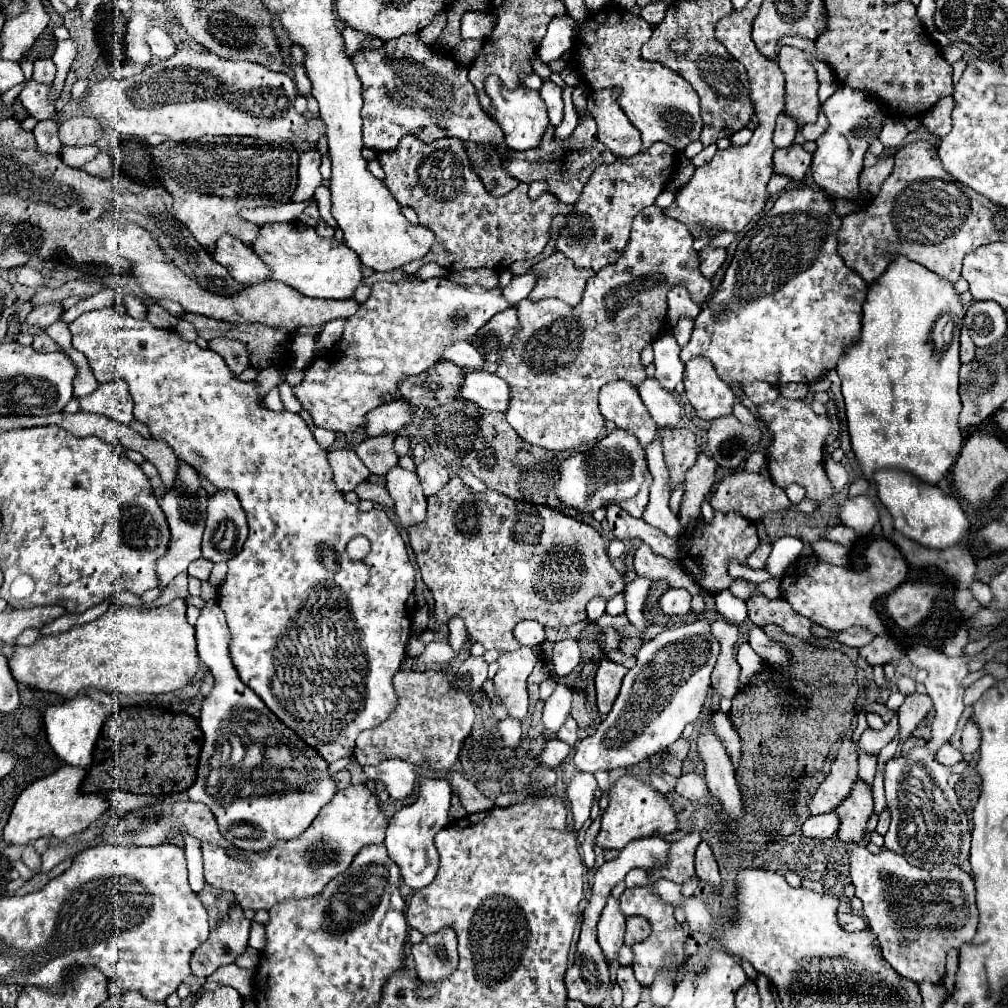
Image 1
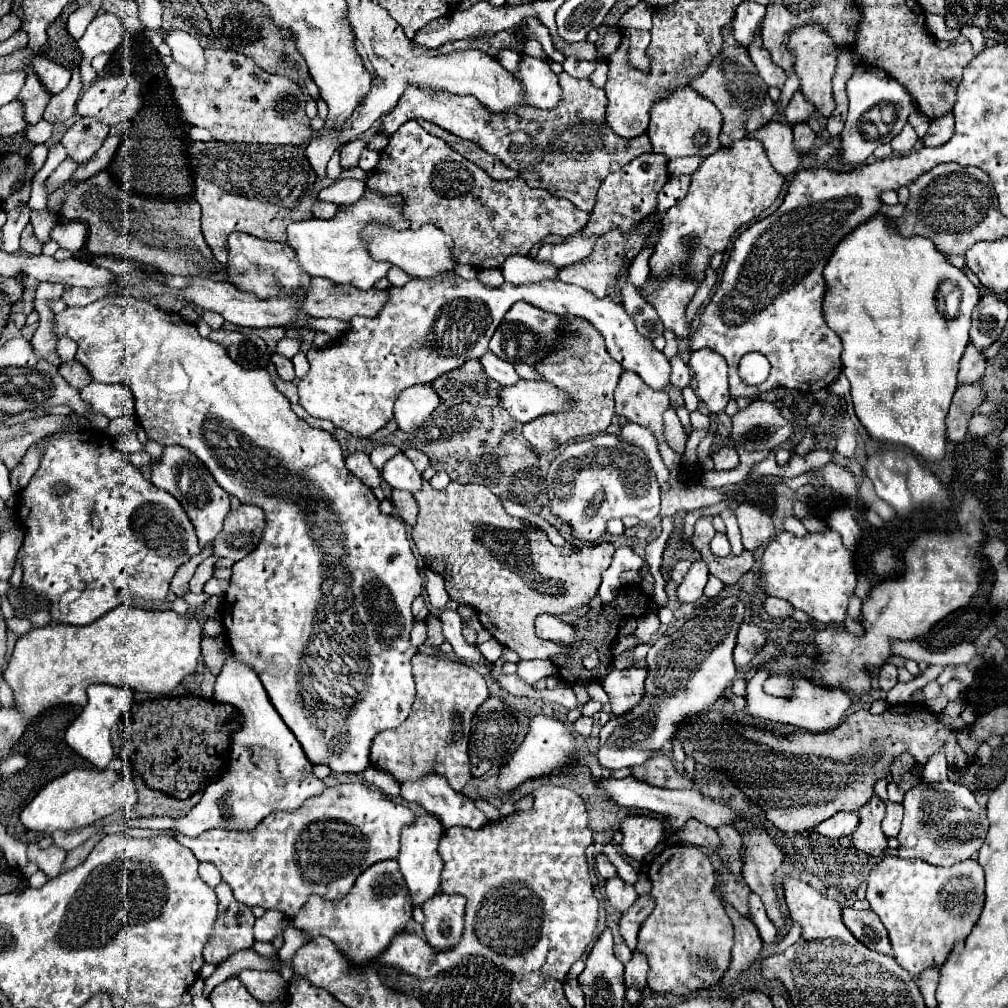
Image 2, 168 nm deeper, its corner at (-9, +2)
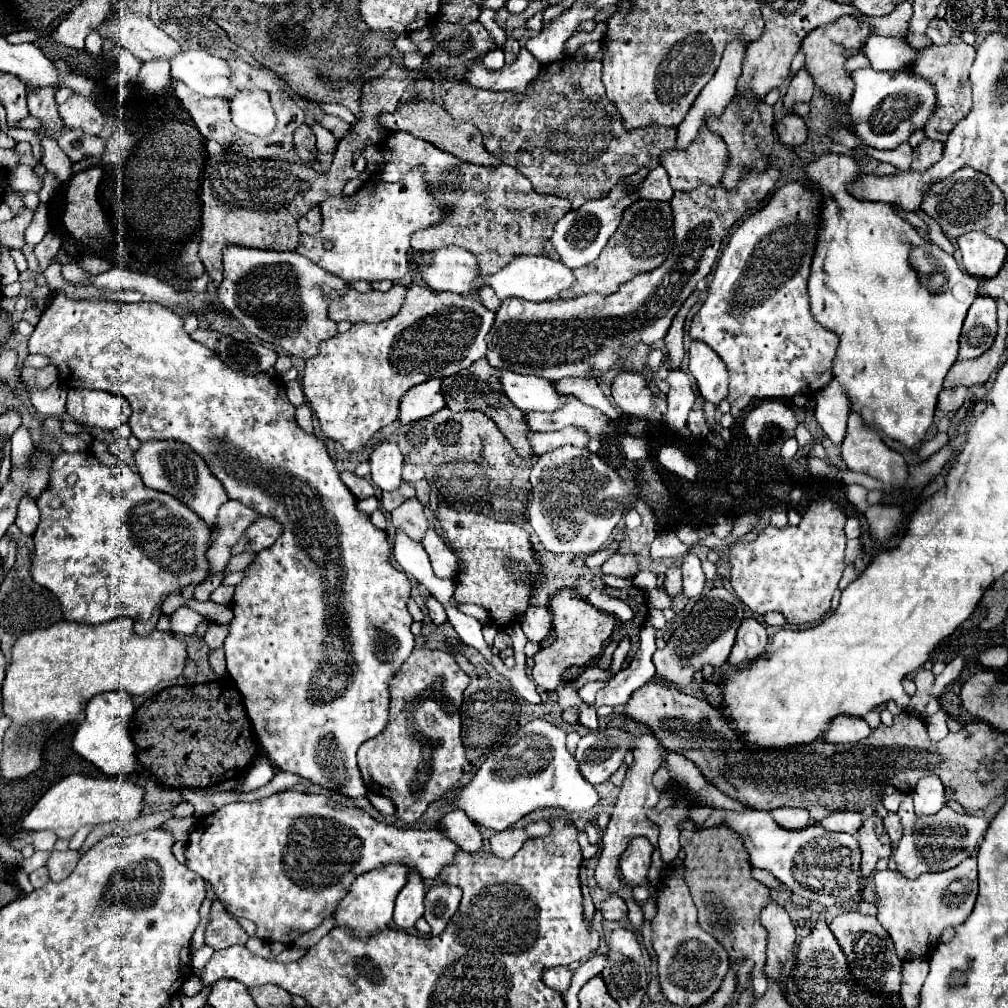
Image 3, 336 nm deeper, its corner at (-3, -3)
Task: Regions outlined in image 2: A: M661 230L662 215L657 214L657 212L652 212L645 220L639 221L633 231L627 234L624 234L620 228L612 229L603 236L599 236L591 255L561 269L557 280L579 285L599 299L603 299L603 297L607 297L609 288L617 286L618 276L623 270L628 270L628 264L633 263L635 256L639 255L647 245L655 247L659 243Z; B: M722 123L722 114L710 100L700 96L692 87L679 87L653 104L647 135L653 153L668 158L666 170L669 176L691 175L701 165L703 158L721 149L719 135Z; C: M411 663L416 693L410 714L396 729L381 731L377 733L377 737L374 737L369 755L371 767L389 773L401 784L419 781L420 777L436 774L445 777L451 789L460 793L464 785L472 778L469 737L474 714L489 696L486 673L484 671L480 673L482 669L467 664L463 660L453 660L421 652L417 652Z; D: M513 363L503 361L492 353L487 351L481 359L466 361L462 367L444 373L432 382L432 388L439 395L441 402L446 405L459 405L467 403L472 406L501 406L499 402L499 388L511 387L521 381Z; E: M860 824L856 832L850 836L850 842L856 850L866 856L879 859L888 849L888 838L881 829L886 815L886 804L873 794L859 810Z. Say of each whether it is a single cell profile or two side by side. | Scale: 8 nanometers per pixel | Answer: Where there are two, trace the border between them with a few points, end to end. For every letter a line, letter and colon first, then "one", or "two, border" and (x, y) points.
A: one
B: two, border (702, 158), (696, 155), (688, 155), (668, 160)
C: one
D: two, border (479, 359), (484, 372), (501, 386)
E: one

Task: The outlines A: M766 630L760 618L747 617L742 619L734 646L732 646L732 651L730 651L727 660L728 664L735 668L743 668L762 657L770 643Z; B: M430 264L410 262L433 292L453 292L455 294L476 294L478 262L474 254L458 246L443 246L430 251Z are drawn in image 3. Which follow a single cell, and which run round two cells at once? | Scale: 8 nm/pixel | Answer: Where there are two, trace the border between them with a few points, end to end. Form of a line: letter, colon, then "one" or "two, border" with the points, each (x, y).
A: one
B: one

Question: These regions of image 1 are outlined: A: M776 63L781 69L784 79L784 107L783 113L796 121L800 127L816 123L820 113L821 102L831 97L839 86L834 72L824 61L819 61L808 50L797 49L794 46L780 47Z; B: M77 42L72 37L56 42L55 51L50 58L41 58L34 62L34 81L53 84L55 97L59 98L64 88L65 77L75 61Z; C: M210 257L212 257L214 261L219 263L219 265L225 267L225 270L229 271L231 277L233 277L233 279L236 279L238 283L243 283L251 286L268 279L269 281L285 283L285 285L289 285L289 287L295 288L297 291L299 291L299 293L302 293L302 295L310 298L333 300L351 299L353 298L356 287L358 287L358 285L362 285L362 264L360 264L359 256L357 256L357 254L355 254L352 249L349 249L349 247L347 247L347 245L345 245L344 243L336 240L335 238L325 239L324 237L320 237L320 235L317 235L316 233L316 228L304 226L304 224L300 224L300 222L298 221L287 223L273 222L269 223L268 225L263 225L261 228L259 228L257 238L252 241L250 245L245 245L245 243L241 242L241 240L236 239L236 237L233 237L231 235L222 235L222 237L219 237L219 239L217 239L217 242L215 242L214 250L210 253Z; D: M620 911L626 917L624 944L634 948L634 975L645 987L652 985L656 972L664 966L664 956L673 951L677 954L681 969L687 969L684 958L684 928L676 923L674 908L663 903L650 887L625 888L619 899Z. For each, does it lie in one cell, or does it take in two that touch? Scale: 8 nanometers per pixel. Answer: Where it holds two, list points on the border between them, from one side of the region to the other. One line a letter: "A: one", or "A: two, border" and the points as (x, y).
A: two, border (804, 50), (804, 55), (816, 75), (818, 82), (817, 97), (820, 102)
B: two, border (50, 57), (56, 69), (52, 80), (53, 83)
C: two, border (250, 245), (252, 252), (268, 268), (267, 278)
D: two, border (626, 918), (629, 915), (642, 915), (647, 920), (651, 930), (646, 938), (633, 947)

